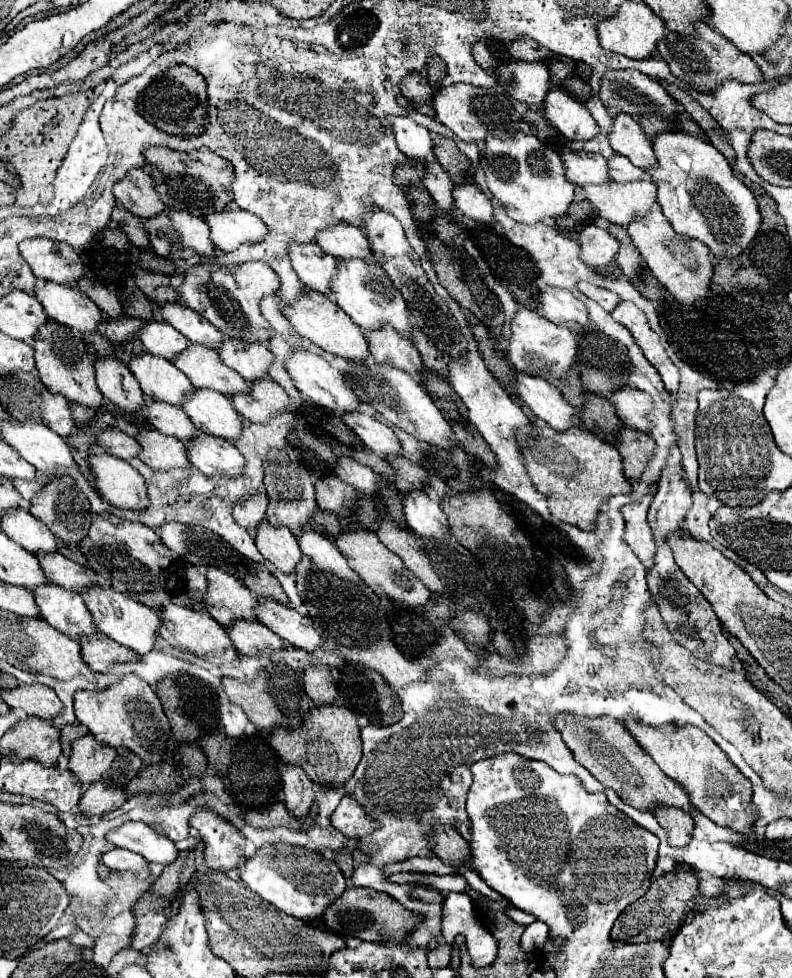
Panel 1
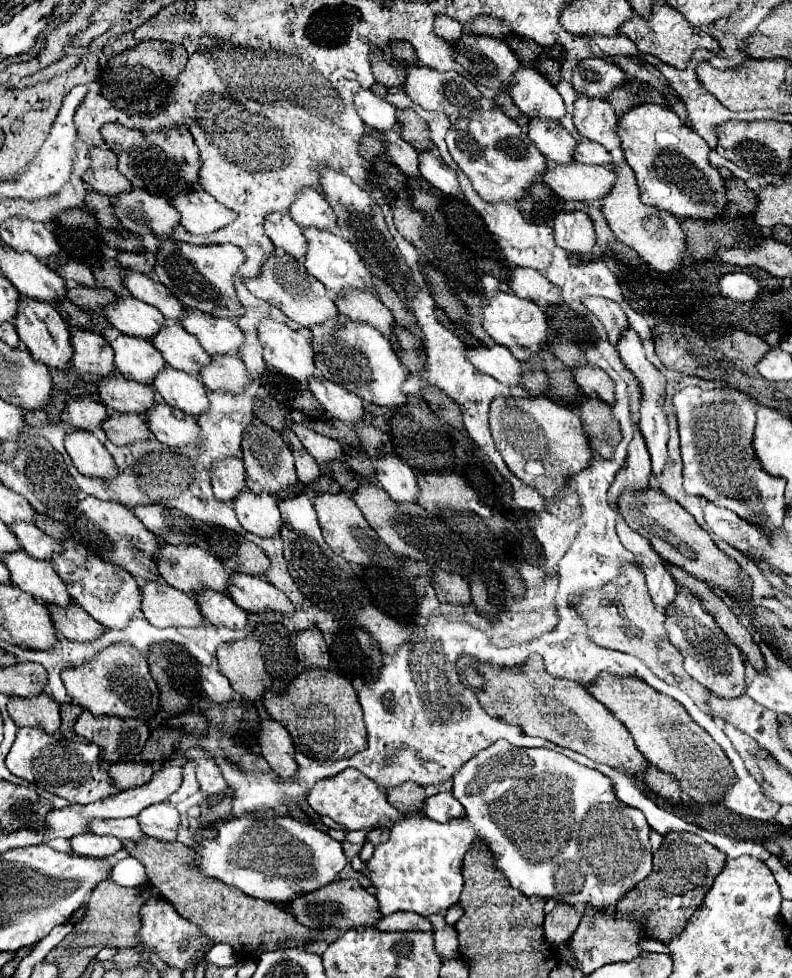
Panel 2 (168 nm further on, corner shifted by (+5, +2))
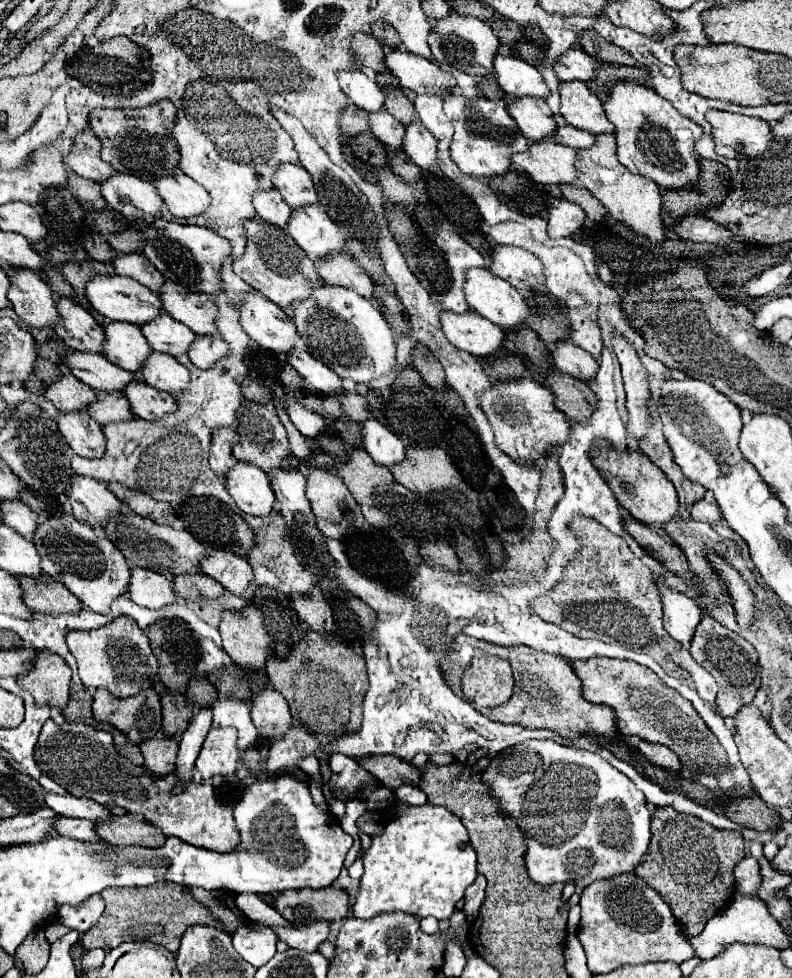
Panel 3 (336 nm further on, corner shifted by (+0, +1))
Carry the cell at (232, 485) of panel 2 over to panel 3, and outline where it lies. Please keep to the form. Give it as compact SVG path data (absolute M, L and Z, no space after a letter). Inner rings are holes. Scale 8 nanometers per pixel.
M219 427L217 433L213 433L213 443L209 449L209 465L219 475L225 477L225 469L233 465L235 457L231 453L231 445L237 441L237 433L231 427Z

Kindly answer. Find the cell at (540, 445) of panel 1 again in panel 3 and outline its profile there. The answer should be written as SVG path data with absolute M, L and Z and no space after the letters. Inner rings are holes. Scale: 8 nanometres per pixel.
M533 379L497 381L479 395L479 405L495 431L495 445L515 461L533 463L545 457L553 445L563 445L565 437L569 437L567 417L555 409L553 395Z

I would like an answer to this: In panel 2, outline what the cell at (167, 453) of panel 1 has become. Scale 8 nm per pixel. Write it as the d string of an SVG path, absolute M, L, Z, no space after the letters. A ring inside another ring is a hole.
M110 412L104 422L106 436L116 446L128 446L134 442L146 442L152 438L152 432L142 416L124 416L118 412Z

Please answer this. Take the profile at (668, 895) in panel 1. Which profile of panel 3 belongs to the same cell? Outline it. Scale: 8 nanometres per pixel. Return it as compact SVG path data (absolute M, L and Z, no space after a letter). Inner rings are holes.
M657 807L651 813L649 849L635 873L665 897L677 921L687 927L687 935L695 937L703 931L707 919L735 895L733 867L741 857L745 857L745 841L739 831L715 829L695 815L679 813L673 807Z

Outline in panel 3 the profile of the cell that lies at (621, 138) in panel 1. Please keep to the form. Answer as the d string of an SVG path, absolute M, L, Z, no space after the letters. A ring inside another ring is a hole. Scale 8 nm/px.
M567 81L559 85L561 95L561 115L565 123L585 129L593 135L601 133L613 133L613 125L605 117L605 111L601 107L601 101L595 93L587 89L581 81Z

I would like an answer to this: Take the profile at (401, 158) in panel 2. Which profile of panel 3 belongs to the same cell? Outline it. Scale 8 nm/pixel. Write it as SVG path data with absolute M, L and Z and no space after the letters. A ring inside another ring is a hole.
M381 109L377 113L369 113L369 127L373 135L383 141L389 147L401 147L401 139L405 133L405 127L393 119L393 115L387 109Z

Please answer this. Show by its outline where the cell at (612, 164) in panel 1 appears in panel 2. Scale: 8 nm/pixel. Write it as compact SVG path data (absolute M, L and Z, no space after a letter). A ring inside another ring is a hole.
M582 140L576 146L576 160L582 164L592 164L592 166L606 166L612 168L612 154L602 148L602 144Z

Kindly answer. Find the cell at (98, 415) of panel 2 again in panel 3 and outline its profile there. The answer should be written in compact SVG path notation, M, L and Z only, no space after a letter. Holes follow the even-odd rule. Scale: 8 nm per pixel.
M61 375L45 387L45 397L59 411L83 411L85 405L93 401L95 391L73 375Z

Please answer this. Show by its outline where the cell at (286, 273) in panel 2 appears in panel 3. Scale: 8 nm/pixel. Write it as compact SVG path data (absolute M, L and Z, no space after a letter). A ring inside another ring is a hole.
M255 217L245 221L245 239L245 253L239 259L233 259L233 271L267 299L281 305L281 309L289 311L293 301L309 297L313 287L319 285L313 259L309 259L307 253L295 245L293 237L289 237L285 229L279 229L271 223L261 223Z

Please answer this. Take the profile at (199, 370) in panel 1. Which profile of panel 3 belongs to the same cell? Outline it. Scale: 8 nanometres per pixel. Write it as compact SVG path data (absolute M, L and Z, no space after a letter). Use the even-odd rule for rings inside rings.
M161 313L153 321L147 321L145 325L141 325L141 331L143 331L147 343L151 345L151 349L169 353L169 355L187 353L189 345L193 343L193 337L195 337L195 333L191 329L187 329L185 325L175 321L169 313Z

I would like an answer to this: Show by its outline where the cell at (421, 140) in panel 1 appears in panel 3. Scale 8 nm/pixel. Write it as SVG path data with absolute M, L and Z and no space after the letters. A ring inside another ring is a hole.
M349 69L347 71L337 71L337 79L339 79L339 85L341 85L343 93L357 107L361 107L369 113L377 113L377 111L383 109L383 101L385 101L383 91L363 71L349 71Z

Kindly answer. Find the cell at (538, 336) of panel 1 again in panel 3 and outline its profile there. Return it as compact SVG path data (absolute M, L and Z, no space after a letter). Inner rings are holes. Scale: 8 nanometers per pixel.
M467 269L463 291L471 309L503 329L517 327L529 317L525 297L487 269Z

